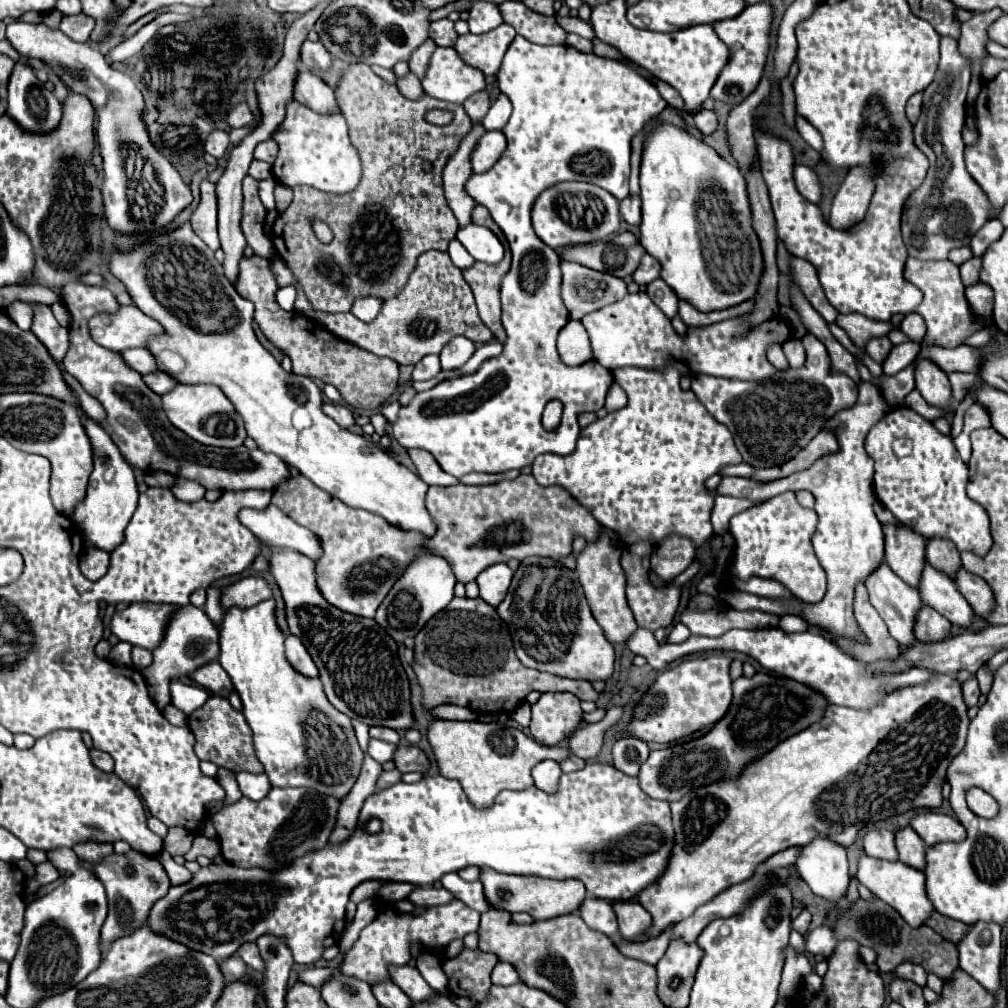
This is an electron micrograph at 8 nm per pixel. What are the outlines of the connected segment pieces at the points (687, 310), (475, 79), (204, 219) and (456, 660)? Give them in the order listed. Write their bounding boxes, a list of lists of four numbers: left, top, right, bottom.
[[679,300,735,328],[421,48,485,104],[191,180,219,248],[413,598,597,712]]

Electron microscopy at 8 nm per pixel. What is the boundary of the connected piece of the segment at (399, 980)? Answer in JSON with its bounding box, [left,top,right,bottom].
[389,964,435,1002]

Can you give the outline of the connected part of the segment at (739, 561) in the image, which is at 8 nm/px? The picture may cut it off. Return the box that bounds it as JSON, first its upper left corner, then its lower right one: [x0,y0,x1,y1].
[727,492,827,602]

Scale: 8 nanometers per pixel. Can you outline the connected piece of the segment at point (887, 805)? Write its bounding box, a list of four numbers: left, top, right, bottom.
[633,674,969,942]

